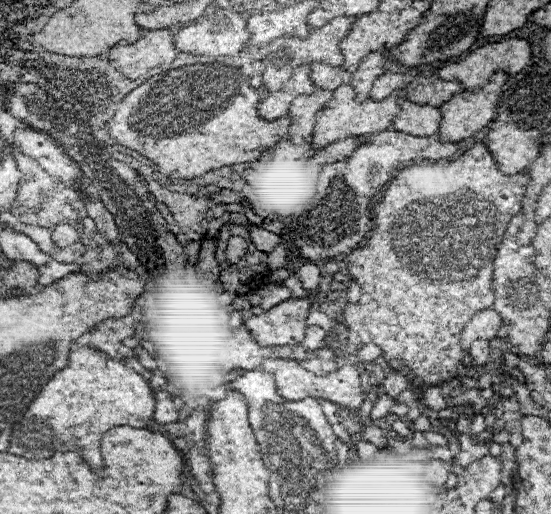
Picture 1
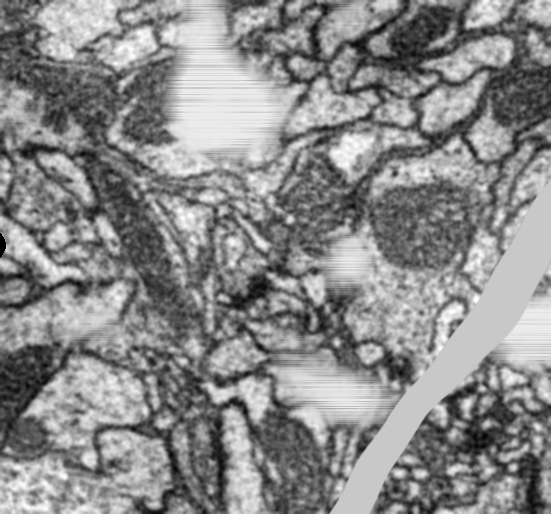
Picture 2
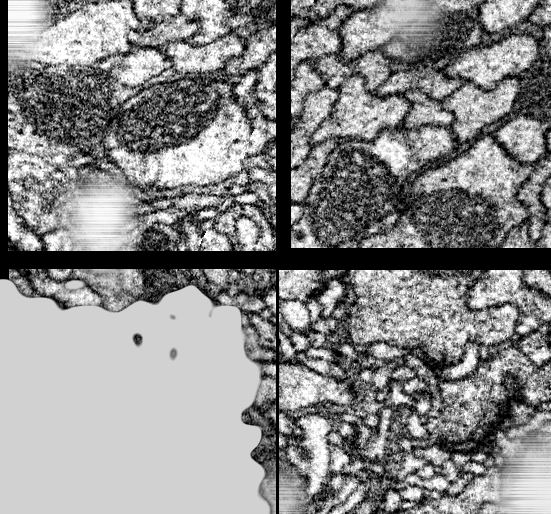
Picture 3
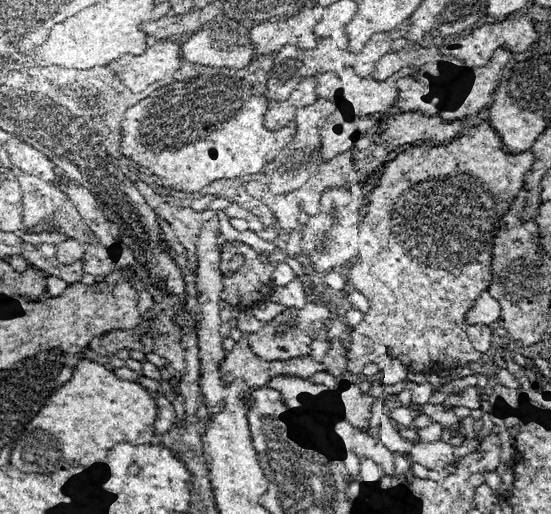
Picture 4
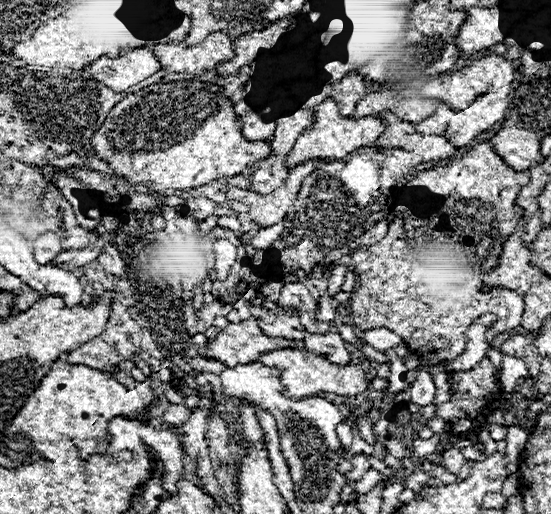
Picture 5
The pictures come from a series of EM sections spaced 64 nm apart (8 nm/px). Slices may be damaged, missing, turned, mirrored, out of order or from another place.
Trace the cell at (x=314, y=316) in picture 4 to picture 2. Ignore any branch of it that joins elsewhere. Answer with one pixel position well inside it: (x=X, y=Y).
(x=284, y=334)

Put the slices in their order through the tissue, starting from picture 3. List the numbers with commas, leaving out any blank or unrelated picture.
3, 5, 2, 1, 4

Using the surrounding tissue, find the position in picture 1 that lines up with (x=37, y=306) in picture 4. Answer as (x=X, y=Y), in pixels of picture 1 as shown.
(x=36, y=291)

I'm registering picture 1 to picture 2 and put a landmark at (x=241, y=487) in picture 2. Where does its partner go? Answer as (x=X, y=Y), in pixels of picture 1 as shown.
(x=242, y=485)

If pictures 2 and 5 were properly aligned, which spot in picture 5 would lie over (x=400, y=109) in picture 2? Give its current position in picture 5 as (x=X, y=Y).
(x=407, y=130)

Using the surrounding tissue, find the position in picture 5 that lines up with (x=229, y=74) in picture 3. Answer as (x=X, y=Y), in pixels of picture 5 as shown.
(x=215, y=79)

